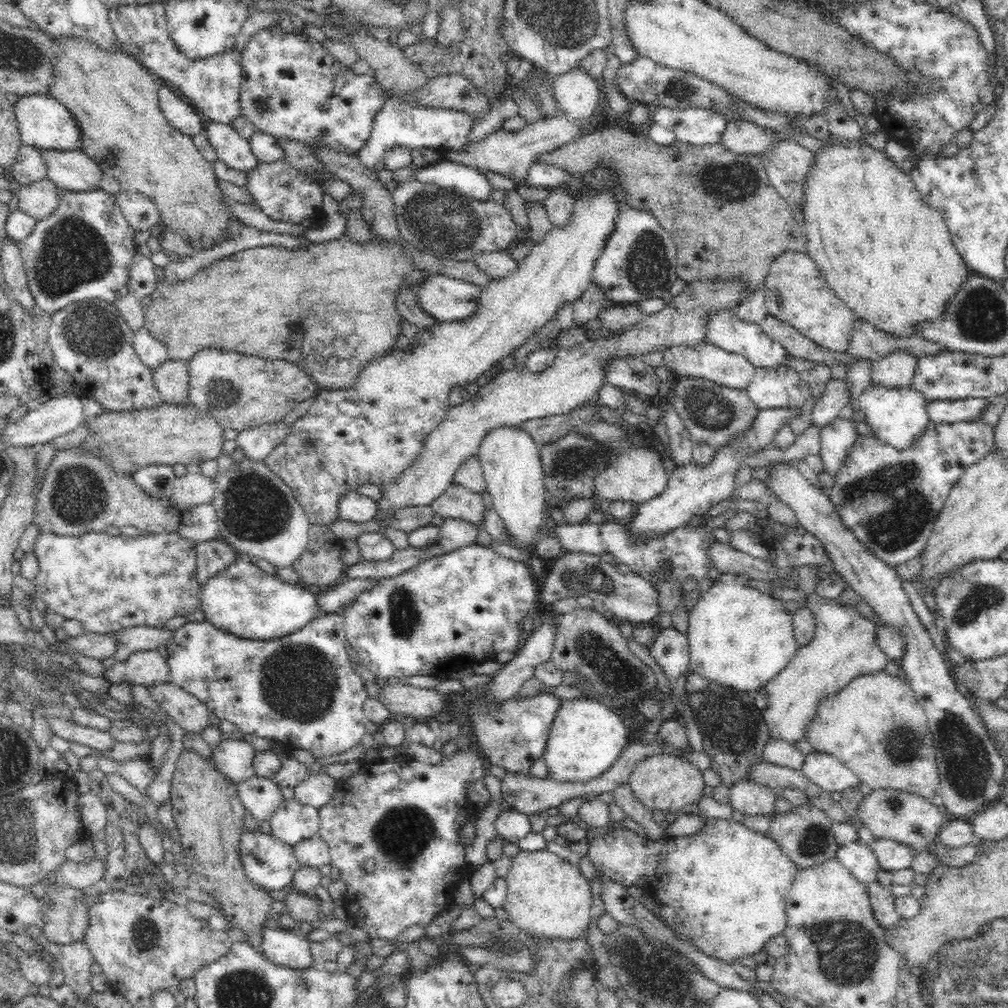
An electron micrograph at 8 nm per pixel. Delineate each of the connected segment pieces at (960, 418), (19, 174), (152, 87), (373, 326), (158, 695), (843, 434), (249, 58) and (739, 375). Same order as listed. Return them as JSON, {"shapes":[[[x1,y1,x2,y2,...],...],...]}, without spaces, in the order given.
{"shapes":[[[986,399,938,400,927,404,927,414,936,424,978,421,986,411]],[[22,145,17,159,11,166,13,178,20,185,30,184,42,180,46,176,45,162,41,159,41,152,36,147]],[[52,38,58,43,58,56,54,58,54,78,52,78,52,86,48,90,48,94,54,97,58,102,66,105,66,108,70,109,74,119,78,121,78,125,81,128,81,145,80,149,84,151,98,166,103,170,104,173,114,176,118,179,121,184,121,188,124,191,136,191,141,192,144,196,150,197,150,200,154,202,157,211,159,212,159,223,167,226,172,232,177,232,179,236,183,236,185,240,189,242,196,242,201,246,202,252,212,248,214,244,218,244,218,238,228,230,228,218,234,216,230,213,230,210,226,207,227,198,222,193,222,190,218,187,216,173,214,172,212,163,207,161,202,153,196,148,193,142,193,138,182,134,178,130,175,130,173,126,166,120,162,109,159,107,159,80,148,72,147,68,144,68,139,60,134,58,132,55,120,52,106,52,101,48,98,48,95,44,88,42,82,38]],[[344,233,339,239,322,243,311,243,310,246,300,248,300,250,260,246,258,248,241,250,230,256,222,257,217,261,212,261,212,264,203,266,186,280,176,282,168,282,165,278,157,280,156,288,151,292,151,303,145,313,145,326,146,331,166,347,169,360,184,361,184,363,188,364,197,352,203,349,222,348,238,352,238,354,260,356,260,358,265,360,292,362,302,369,307,376,310,376,310,379,319,390,341,389,354,385,358,374,364,370,366,364,370,364,372,360,378,360,384,354,390,354,390,351,397,349,397,338,399,334,402,334,400,326,402,316,396,312,396,306,394,306,394,298,396,296,394,294,398,292,400,284,403,284,402,278,404,276,408,276,406,281,410,283,412,290,417,292,419,282,423,281,426,275,423,270,420,270,413,264,409,254,401,246,397,246,395,242,390,242,383,237,378,237,378,240,372,240,372,242,352,242]],[[170,683,146,686,152,699,158,702,170,718,174,719,187,733,201,734,208,724,210,710,196,696,182,690,178,685]],[[836,418,821,428,817,451,824,464,825,477,836,476,858,436,853,419]],[[277,26,258,30,240,53,242,80,239,99,244,115,255,128,274,139,300,141,306,146,325,146,338,152,356,155,371,136,376,113,383,107,384,91,372,73,355,74,334,60,320,42,312,40,304,32,286,34]],[[710,342,696,347,671,347,663,354,663,366,670,371,672,377,704,378,722,387,744,390,749,386,755,374,754,366,744,356,727,352]]]}

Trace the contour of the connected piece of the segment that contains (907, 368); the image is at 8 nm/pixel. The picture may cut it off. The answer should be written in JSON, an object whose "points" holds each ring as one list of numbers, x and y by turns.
{"points":[[897,351,872,362,871,384,884,388,904,388,911,386,918,366,918,357,907,351]]}

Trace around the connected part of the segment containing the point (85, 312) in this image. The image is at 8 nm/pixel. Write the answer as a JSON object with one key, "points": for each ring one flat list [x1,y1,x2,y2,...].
{"points":[[93,299,67,304,62,310,51,313,48,328,48,343,54,355,54,373,70,379,78,386,81,396,98,401,104,411,156,409,165,403,154,385,152,370,148,369,136,355,133,336,130,325,121,317,113,303]]}

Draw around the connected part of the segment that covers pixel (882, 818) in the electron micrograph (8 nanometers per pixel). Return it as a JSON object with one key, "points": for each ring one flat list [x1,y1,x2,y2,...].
{"points":[[878,788,864,796,858,805,858,819,876,838,884,838,908,845,914,851,911,868,915,874,930,874,936,865,940,864,938,854,934,852,937,846,937,835,945,825,943,809,928,802,923,796,910,794,893,788]]}

